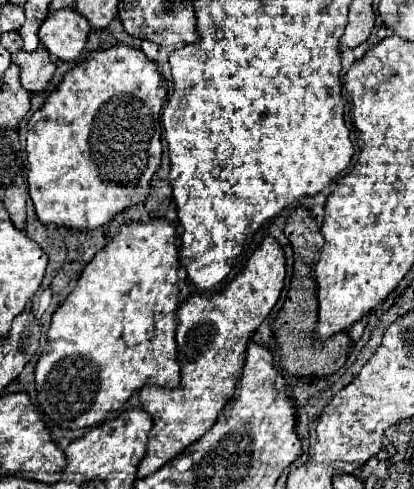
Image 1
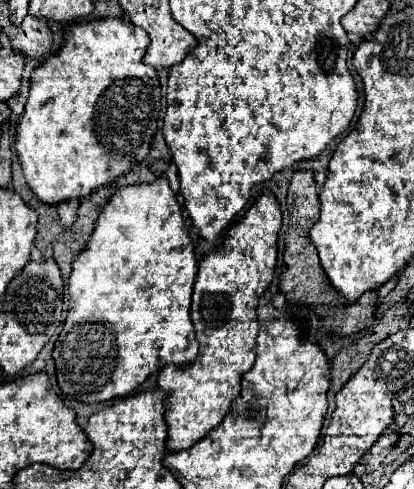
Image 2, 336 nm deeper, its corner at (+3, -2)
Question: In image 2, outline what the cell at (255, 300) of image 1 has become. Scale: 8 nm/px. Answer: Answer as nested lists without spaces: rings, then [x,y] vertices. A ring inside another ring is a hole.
[[[264,191],[256,203],[244,213],[240,221],[236,221],[224,241],[220,243],[218,249],[210,251],[202,261],[194,285],[194,295],[192,295],[192,323],[196,327],[196,339],[200,343],[200,353],[194,363],[188,365],[166,365],[160,370],[158,375],[158,385],[162,391],[166,391],[166,423],[168,423],[168,449],[170,451],[180,451],[188,449],[194,443],[198,443],[202,437],[208,435],[222,419],[230,413],[232,401],[240,393],[240,381],[242,375],[252,367],[254,357],[256,357],[256,337],[258,337],[258,319],[256,319],[256,307],[260,295],[266,291],[274,277],[274,267],[276,267],[276,241],[278,233],[282,227],[282,211],[276,201],[276,197],[270,191]]]

